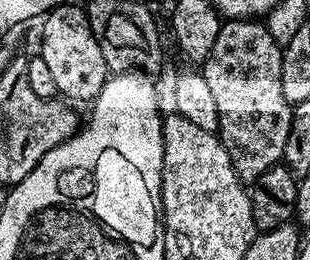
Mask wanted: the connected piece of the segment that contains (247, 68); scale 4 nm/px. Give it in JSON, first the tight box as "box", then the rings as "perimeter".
{"box":[203,19,293,186],"perimeter":[[[226,19],[219,30],[219,38],[215,38],[215,46],[211,46],[211,54],[207,54],[203,65],[203,73],[218,111],[216,135],[231,158],[231,166],[235,166],[235,174],[246,186],[252,185],[265,171],[280,165],[283,146],[287,146],[293,105],[283,96],[281,53],[282,45],[271,38],[260,19]]]}

